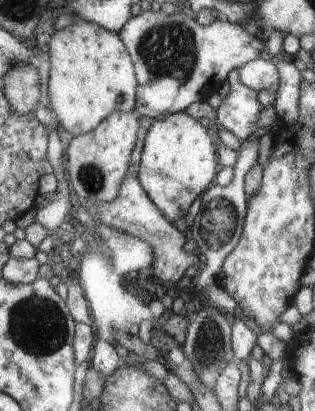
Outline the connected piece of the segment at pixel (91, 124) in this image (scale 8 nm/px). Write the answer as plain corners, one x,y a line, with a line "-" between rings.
77,17
73,23
64,29
55,31
50,42
50,75
48,81
48,95
50,99
49,109
54,111
58,117
59,125
74,136
93,131
97,128
111,112
134,111
135,72
133,58
129,57
128,49
119,32
107,31
103,26

